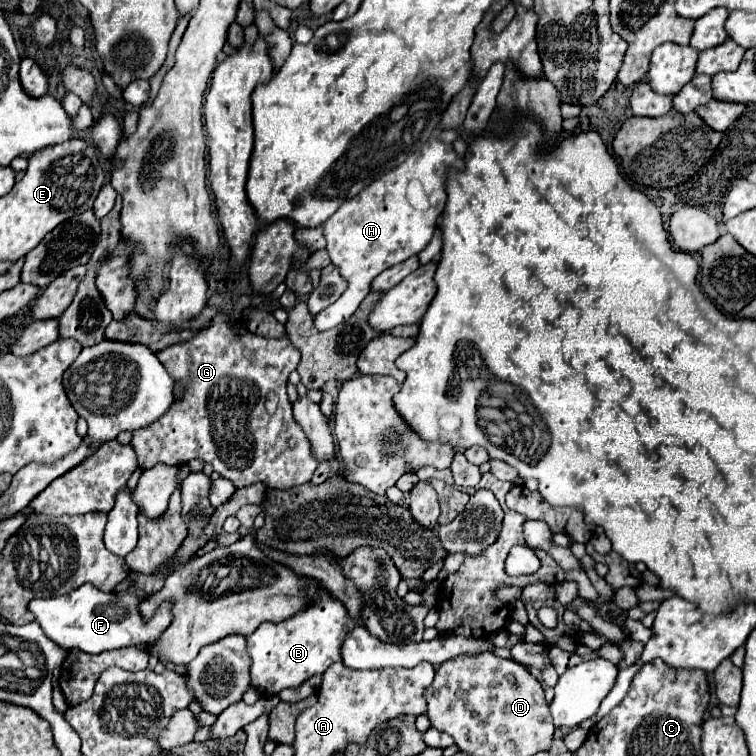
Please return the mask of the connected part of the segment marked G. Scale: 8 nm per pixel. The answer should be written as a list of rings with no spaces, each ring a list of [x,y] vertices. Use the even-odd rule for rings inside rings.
[[[224,321],[200,331],[190,341],[180,341],[166,347],[156,355],[175,382],[184,382],[184,401],[176,401],[170,411],[148,429],[134,431],[130,445],[138,455],[140,469],[150,469],[158,463],[184,465],[198,457],[204,463],[210,463],[220,477],[230,479],[238,489],[252,483],[264,483],[272,489],[290,489],[310,481],[320,461],[314,457],[304,429],[294,421],[292,403],[286,395],[284,383],[300,361],[300,351],[290,343],[288,337],[258,339],[258,335],[244,331],[242,323]],[[258,369],[262,369],[262,373],[274,385],[258,385]]]

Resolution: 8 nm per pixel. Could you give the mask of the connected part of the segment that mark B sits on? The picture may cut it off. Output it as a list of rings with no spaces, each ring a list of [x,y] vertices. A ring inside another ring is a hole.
[[[318,587],[318,593],[312,593],[318,597],[312,597],[312,605],[304,609],[302,613],[294,615],[292,619],[286,619],[282,623],[262,623],[252,635],[248,635],[248,653],[252,657],[252,685],[264,695],[264,691],[270,695],[280,693],[286,687],[298,687],[312,675],[324,673],[332,663],[340,661],[340,645],[344,635],[356,627],[356,623],[348,617],[346,607],[336,601],[328,591]]]

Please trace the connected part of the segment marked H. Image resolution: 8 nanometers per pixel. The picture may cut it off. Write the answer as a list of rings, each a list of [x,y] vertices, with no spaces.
[[[432,135],[418,153],[412,153],[402,165],[374,179],[362,193],[346,201],[322,223],[326,251],[340,269],[340,275],[348,281],[348,287],[336,303],[326,307],[314,319],[318,331],[344,323],[358,309],[378,273],[406,261],[428,245],[436,229],[436,219],[446,203],[446,187],[442,185],[446,183],[446,169],[448,165],[458,167],[458,163],[462,161],[458,161],[458,153],[452,145],[440,141],[438,135]]]

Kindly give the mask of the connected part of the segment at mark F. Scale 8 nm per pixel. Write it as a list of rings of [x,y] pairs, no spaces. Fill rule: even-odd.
[[[86,583],[62,597],[34,599],[28,607],[48,639],[62,645],[64,649],[80,649],[84,653],[96,655],[122,647],[148,649],[158,641],[160,633],[172,621],[172,601],[164,601],[150,619],[144,619],[138,609],[138,603],[142,603],[144,599],[146,597],[134,593],[102,593],[94,585]]]

